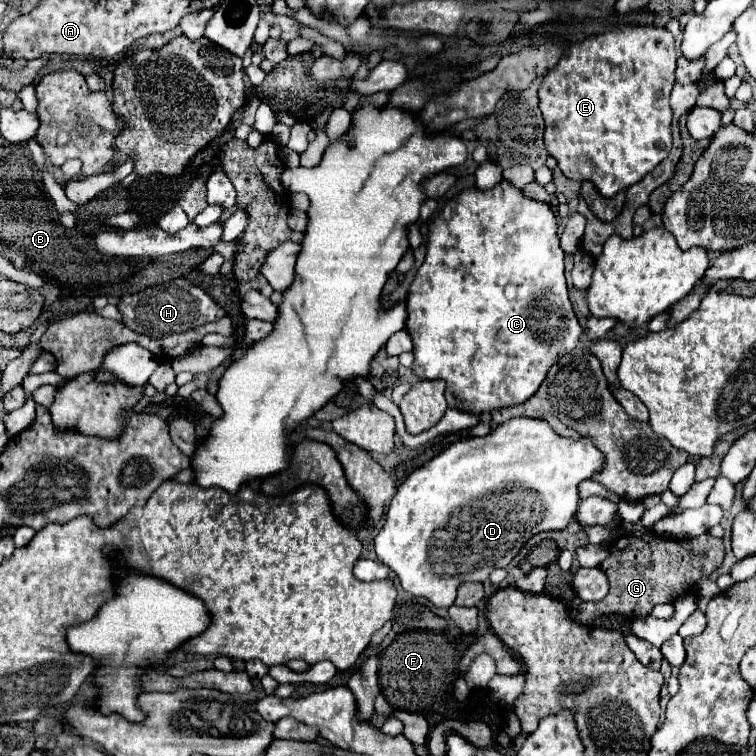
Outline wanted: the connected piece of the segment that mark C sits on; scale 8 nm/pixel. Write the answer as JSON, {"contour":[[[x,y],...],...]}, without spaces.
{"contour":[[[505,180],[499,182],[491,190],[469,188],[469,190],[461,192],[459,196],[455,196],[453,200],[449,200],[445,204],[443,212],[429,226],[427,256],[425,256],[425,262],[419,268],[415,280],[411,282],[411,288],[407,294],[407,322],[405,322],[405,326],[407,326],[407,332],[411,334],[413,346],[415,346],[413,348],[415,362],[413,362],[411,370],[419,378],[427,376],[427,378],[445,380],[447,382],[447,402],[449,402],[449,406],[453,406],[457,410],[483,414],[489,410],[515,406],[515,404],[529,400],[535,394],[535,390],[541,386],[545,374],[557,362],[557,358],[561,358],[563,354],[573,350],[579,344],[581,334],[583,334],[583,328],[579,326],[577,316],[575,316],[571,302],[569,302],[565,274],[563,274],[563,256],[565,254],[559,248],[559,236],[557,236],[557,216],[551,212],[551,206],[545,202],[535,202],[535,200],[525,198],[519,188],[511,186]]]}

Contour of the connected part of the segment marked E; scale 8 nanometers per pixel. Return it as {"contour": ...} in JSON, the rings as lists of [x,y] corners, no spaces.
{"contour":[[[629,26],[573,44],[559,64],[549,70],[539,88],[539,108],[545,120],[545,148],[557,160],[561,172],[571,180],[589,180],[601,196],[611,198],[617,192],[637,184],[671,150],[669,94],[675,84],[677,46],[665,28]]]}

